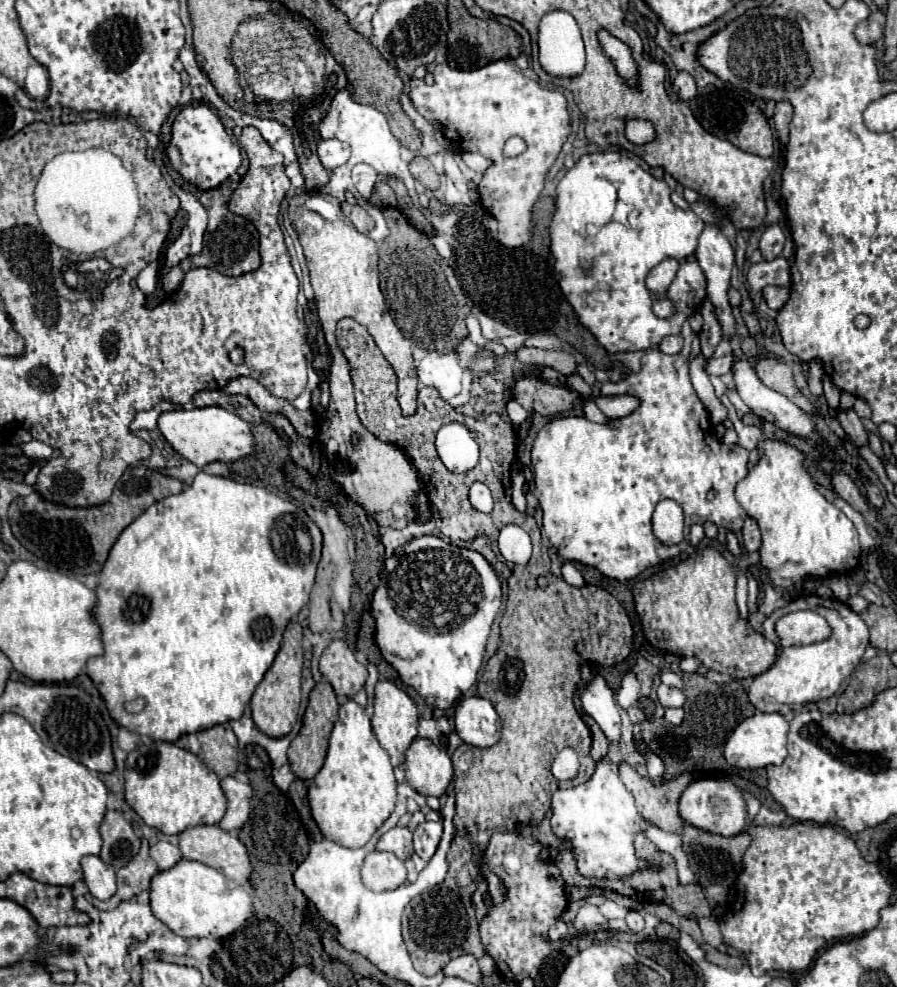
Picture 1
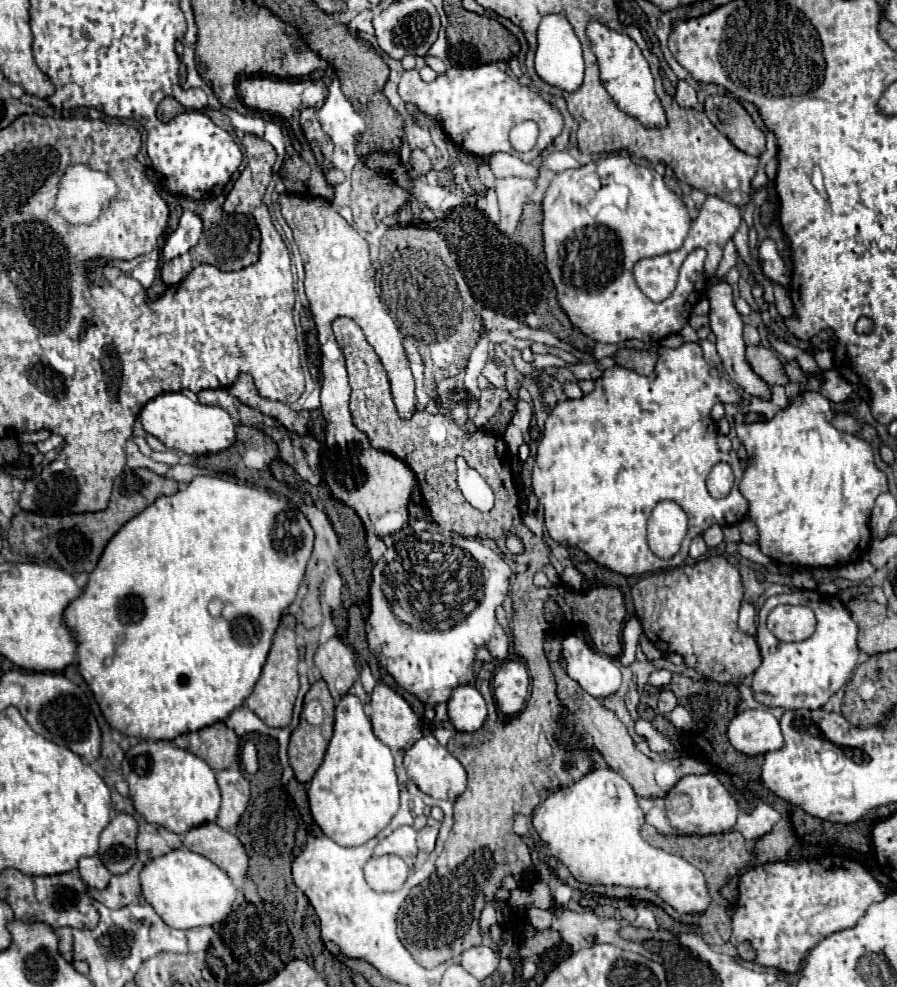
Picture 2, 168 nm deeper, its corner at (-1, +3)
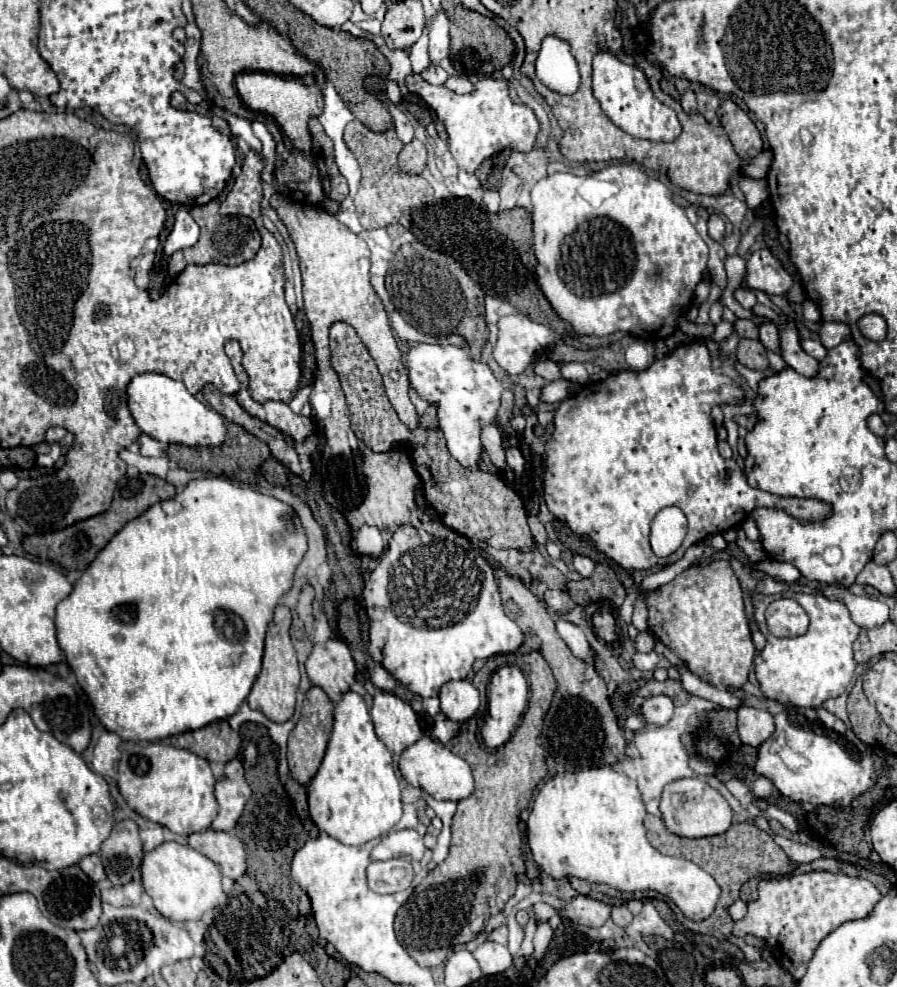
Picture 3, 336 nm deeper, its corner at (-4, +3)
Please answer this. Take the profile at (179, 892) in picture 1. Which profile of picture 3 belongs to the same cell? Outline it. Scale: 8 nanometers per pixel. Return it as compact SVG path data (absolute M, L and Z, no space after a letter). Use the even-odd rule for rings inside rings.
M163 843L153 851L145 853L141 873L143 887L153 899L155 909L171 921L199 921L205 911L223 907L227 903L227 895L221 887L223 875L219 867L187 845Z

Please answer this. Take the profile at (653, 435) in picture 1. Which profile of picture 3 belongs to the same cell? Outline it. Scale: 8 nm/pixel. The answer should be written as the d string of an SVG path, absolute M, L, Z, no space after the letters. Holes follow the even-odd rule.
M693 341L693 343L687 343L687 345L681 345L677 347L675 351L671 351L669 355L665 355L663 359L657 359L649 369L645 371L619 371L619 373L611 373L605 381L589 381L585 383L575 395L567 397L565 401L561 401L561 405L557 407L555 411L555 431L551 435L551 439L545 443L545 481L543 481L543 497L545 497L545 503L547 503L547 509L559 519L563 521L573 533L577 533L581 539L585 541L591 541L595 545L595 549L599 549L601 553L605 553L609 559L613 559L617 565L621 565L623 569L627 571L647 571L647 569L657 569L657 567L667 567L667 565L673 565L675 561L679 561L683 557L683 553L693 545L693 543L699 543L703 539L707 539L709 535L713 533L723 533L727 529L733 529L737 527L739 523L743 523L747 519L747 515L757 509L757 507L779 507L779 509L785 509L787 513L791 513L793 517L797 517L799 521L811 521L811 519L821 519L825 515L829 515L831 507L827 503L821 503L821 501L813 501L813 499L781 499L781 497L775 497L771 493L765 493L761 489L753 489L749 487L747 479L745 479L745 473L741 471L741 467L733 461L733 459L723 459L717 451L717 431L713 427L713 421L711 421L711 409L715 405L741 405L747 401L747 395L745 395L745 389L741 385L737 385L731 377L727 375L717 375L713 373L711 369L711 353L707 349L707 345L703 341ZM729 471L729 481L727 483L721 483L721 475ZM669 505L679 505L679 509L687 515L689 519L689 531L687 531L687 537L685 537L685 543L679 547L679 551L675 553L675 557L655 557L655 553L651 551L651 545L649 545L649 525L655 517L655 513L663 507L669 507Z

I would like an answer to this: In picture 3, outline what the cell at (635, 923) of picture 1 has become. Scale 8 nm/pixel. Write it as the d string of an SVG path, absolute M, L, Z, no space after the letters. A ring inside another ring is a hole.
M619 905L619 907L613 907L611 919L613 919L617 925L625 927L625 925L629 925L629 923L633 921L633 913L627 909L627 905Z

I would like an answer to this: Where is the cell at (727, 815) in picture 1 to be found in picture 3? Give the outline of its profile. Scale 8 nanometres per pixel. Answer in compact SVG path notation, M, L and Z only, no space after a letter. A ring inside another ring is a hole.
M677 779L663 789L661 805L667 829L679 837L709 837L725 833L733 823L733 809L727 799L699 779Z

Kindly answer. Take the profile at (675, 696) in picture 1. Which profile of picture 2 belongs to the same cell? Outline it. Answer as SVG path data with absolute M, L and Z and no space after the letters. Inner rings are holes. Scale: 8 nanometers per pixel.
M662 691L662 693L658 695L658 711L660 711L662 715L670 713L676 705L678 705L678 701L676 701L676 697L674 697L672 691Z

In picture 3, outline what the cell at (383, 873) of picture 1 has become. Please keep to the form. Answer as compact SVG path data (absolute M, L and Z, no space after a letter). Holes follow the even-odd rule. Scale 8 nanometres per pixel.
M405 859L371 861L367 867L367 883L375 893L399 893L413 881L413 867Z

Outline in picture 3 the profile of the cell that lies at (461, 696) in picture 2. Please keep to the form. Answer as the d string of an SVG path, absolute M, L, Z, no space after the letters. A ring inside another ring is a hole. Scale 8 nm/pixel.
M467 679L445 683L441 687L439 701L441 701L441 711L451 721L459 721L459 723L471 719L481 705L479 689Z

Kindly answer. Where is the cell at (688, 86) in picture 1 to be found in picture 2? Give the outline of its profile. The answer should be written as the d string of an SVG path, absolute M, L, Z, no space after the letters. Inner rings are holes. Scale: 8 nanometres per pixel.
M678 81L676 87L676 101L680 107L694 107L698 103L696 99L696 91L686 83L686 81Z

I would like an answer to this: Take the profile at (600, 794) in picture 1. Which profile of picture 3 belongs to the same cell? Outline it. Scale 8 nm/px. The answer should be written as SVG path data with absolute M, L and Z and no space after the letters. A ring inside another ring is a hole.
M593 767L577 773L561 773L547 781L535 797L533 809L527 819L527 839L535 863L553 879L573 875L591 883L607 883L625 893L653 889L669 897L685 917L693 921L707 919L717 905L717 881L693 861L683 857L667 857L653 849L647 841L647 829L643 827L643 819L647 815L651 813L645 811L635 781L625 777L623 773L617 773L613 767Z

